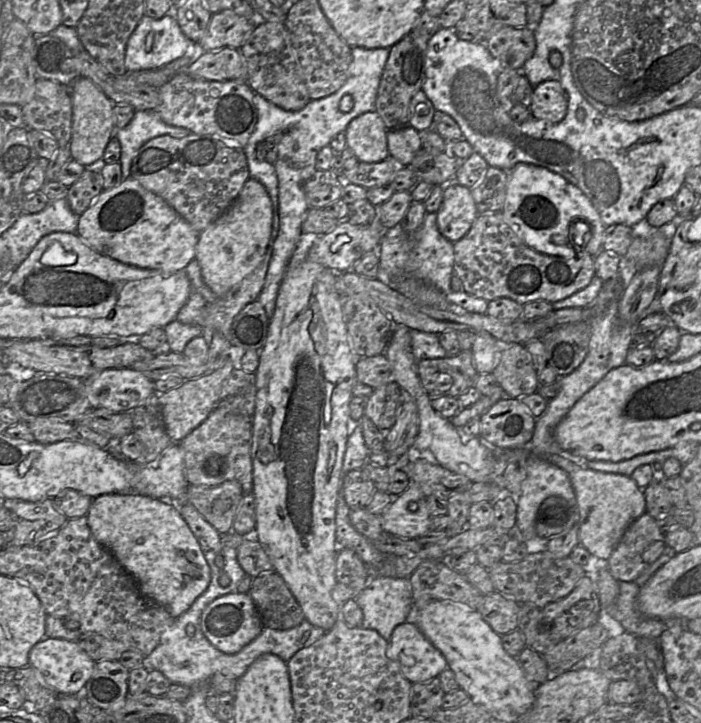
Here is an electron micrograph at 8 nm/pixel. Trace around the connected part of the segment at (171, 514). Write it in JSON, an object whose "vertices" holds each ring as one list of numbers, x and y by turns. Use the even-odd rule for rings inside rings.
{"vertices":[[102,494,93,498,86,516,94,538,109,550,135,579,142,596,164,607,175,619,186,612,208,588,211,581,210,567,197,538,179,513,175,503,139,494]]}

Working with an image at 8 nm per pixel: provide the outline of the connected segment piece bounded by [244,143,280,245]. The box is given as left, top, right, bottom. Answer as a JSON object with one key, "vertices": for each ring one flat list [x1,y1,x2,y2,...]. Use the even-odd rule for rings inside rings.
{"vertices":[[256,147,244,149,246,155,247,164,249,168,250,178,258,180,266,188,268,195,271,199,273,206,273,222,271,236,268,245,272,245,278,235,280,219,278,208,278,178,276,174,275,166,268,163,266,160,260,161,256,157],[252,149,252,155,251,155]]}

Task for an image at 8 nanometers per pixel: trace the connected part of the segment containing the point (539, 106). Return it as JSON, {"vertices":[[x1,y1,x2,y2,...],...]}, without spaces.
{"vertices":[[547,80,536,85,529,108,535,119,561,122,567,114,568,100,560,82]]}

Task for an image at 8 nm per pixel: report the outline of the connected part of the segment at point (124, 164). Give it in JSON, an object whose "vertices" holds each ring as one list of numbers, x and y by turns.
{"vertices":[[137,110,130,123,122,129,116,129,114,133,121,145,119,162,122,178,130,177,133,158,140,148,151,139,163,135,183,138,191,133,189,129,166,124,154,111]]}

